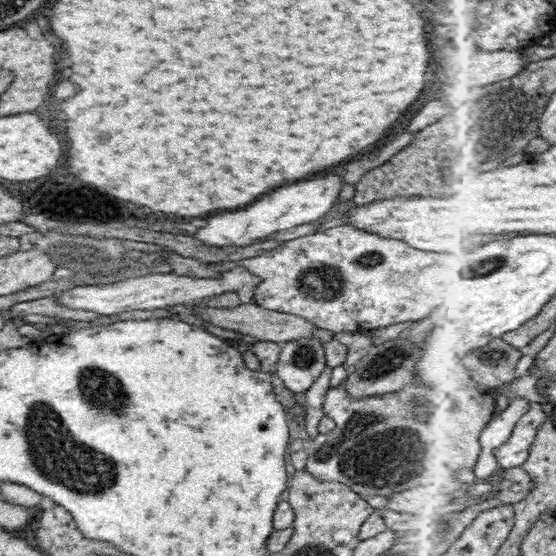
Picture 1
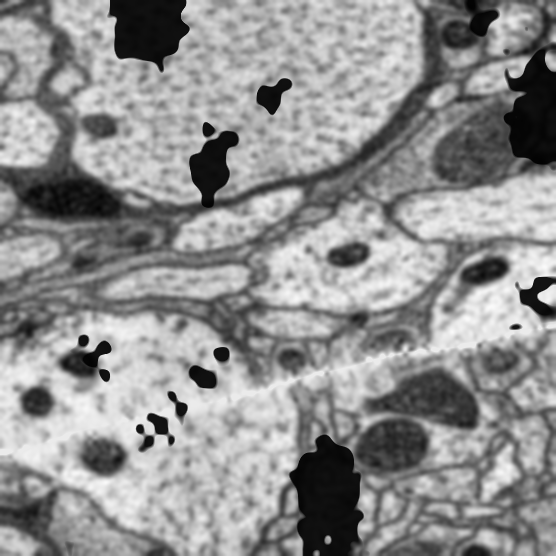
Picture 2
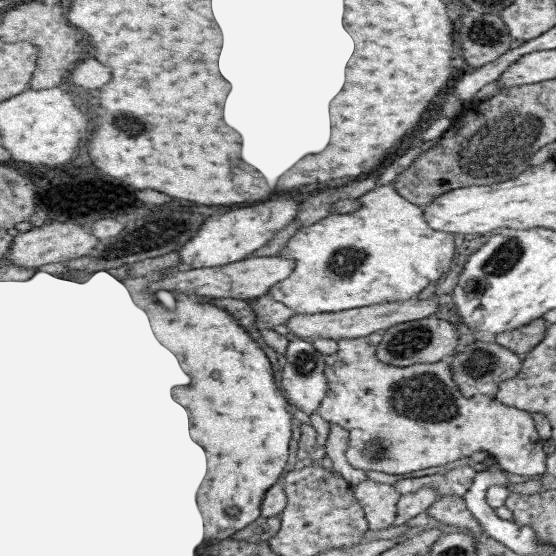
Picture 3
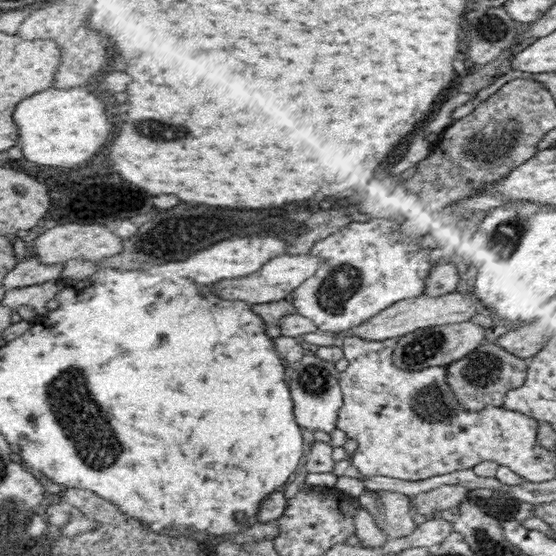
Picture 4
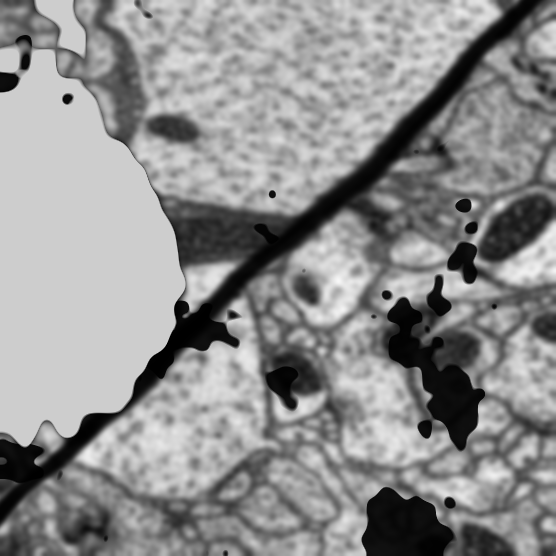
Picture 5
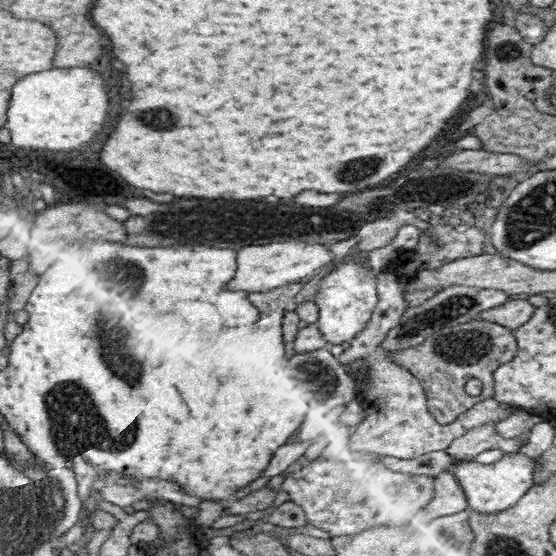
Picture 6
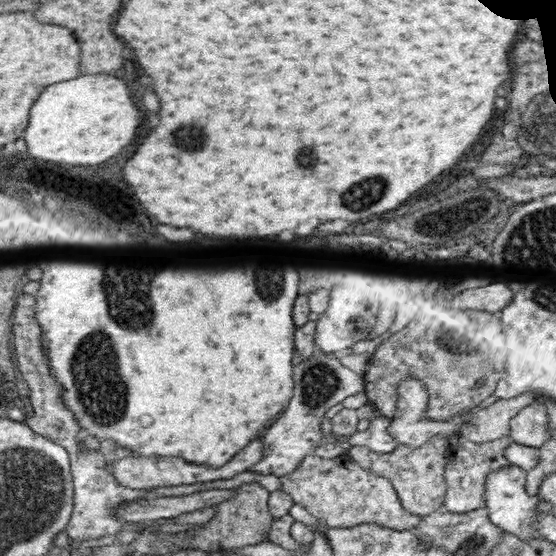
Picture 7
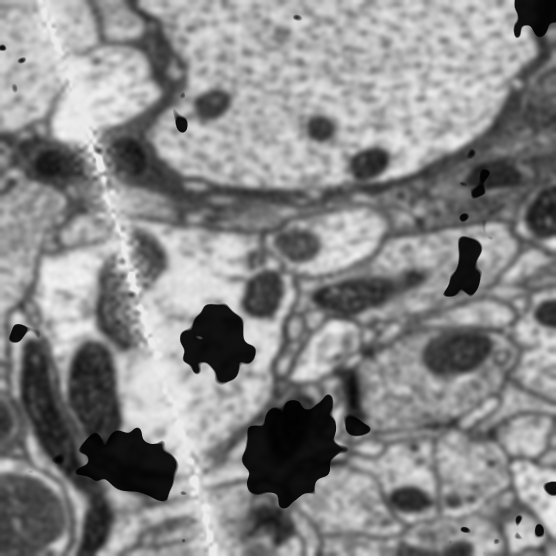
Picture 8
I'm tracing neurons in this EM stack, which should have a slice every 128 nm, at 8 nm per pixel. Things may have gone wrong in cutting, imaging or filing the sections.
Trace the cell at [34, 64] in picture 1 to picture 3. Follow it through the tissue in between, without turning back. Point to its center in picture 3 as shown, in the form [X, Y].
[61, 46]

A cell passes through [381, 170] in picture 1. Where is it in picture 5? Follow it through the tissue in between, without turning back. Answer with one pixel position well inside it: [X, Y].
[499, 143]

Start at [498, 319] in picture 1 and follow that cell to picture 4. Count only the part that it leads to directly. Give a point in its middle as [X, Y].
[521, 254]

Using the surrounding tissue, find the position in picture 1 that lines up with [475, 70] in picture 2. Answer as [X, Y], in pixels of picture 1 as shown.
[484, 57]

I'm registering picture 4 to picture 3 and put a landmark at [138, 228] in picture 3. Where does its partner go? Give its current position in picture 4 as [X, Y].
[147, 235]

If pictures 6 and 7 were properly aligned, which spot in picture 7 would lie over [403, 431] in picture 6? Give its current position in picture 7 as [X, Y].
[410, 426]

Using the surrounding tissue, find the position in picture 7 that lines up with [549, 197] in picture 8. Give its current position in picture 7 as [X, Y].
[541, 225]

